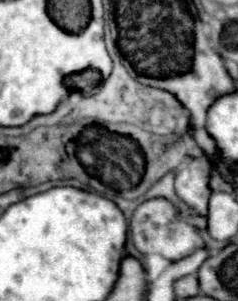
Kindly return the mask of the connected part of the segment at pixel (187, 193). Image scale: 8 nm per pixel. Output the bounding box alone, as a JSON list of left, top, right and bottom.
[175,157,213,215]

